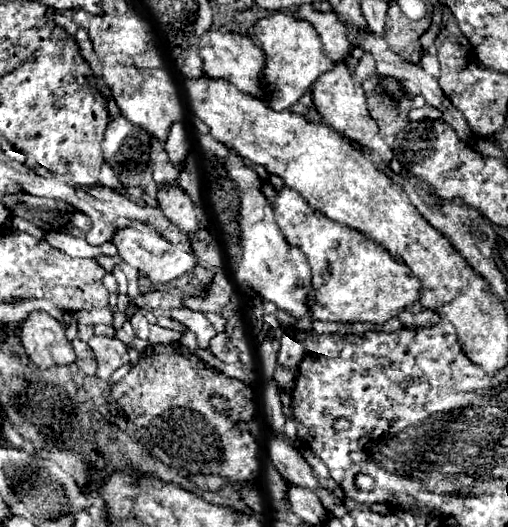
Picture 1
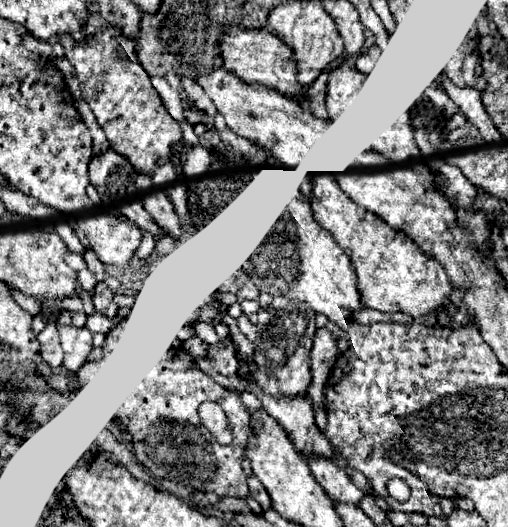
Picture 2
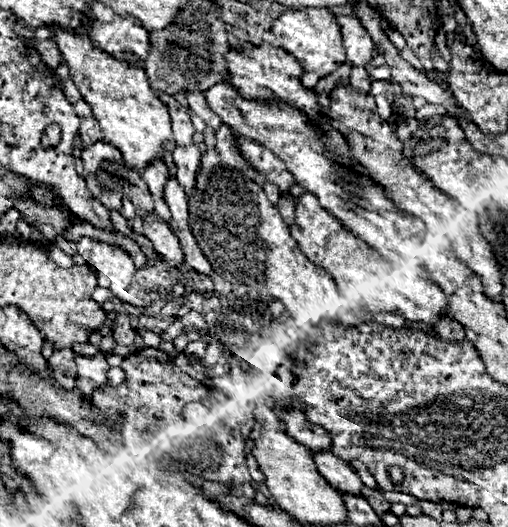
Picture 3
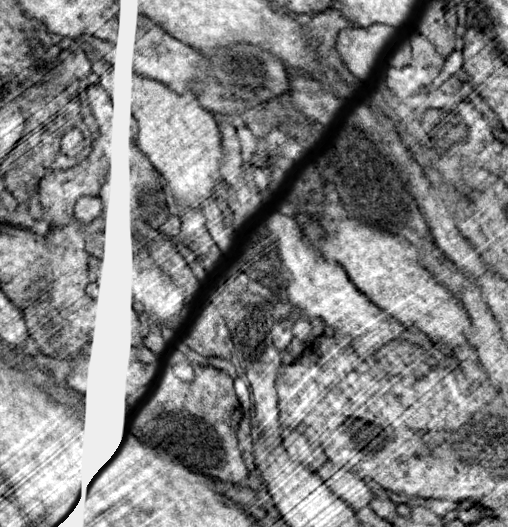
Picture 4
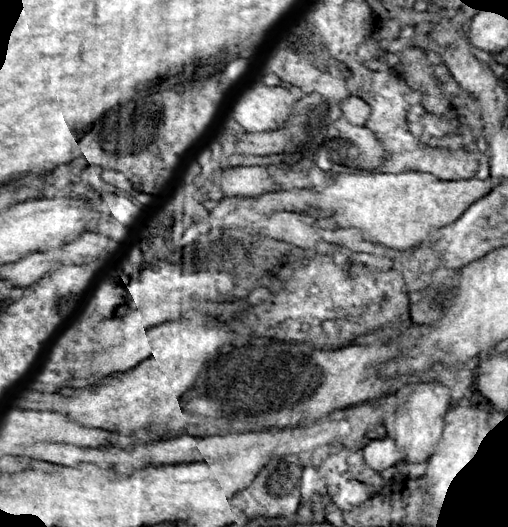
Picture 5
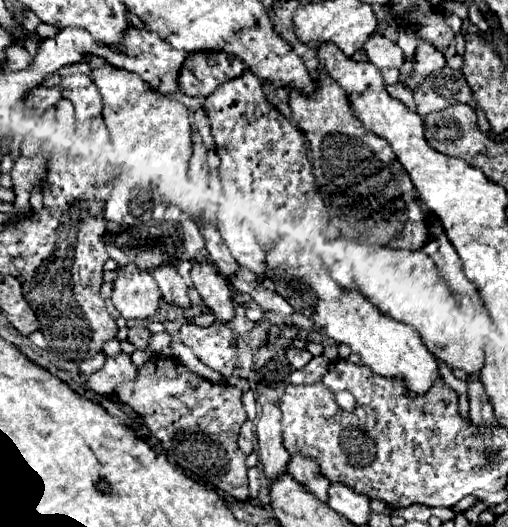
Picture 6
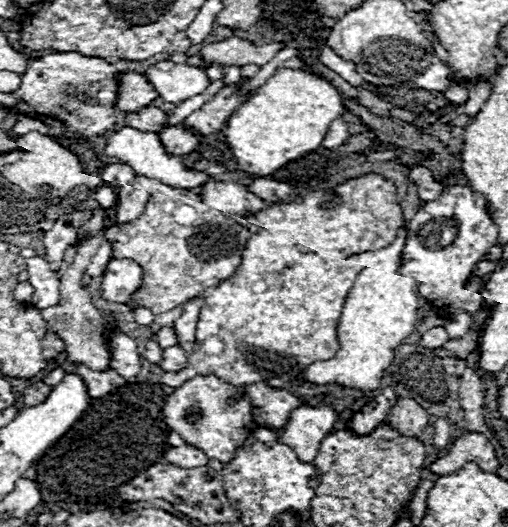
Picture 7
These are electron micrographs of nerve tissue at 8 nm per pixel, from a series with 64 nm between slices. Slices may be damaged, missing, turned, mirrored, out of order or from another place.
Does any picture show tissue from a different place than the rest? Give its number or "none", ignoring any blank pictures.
7

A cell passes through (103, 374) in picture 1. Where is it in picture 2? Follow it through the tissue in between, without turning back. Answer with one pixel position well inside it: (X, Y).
(78, 344)

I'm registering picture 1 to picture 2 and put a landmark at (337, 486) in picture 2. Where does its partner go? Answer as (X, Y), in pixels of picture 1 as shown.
(302, 480)

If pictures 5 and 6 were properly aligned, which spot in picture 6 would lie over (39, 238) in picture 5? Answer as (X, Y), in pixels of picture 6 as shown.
(313, 504)

